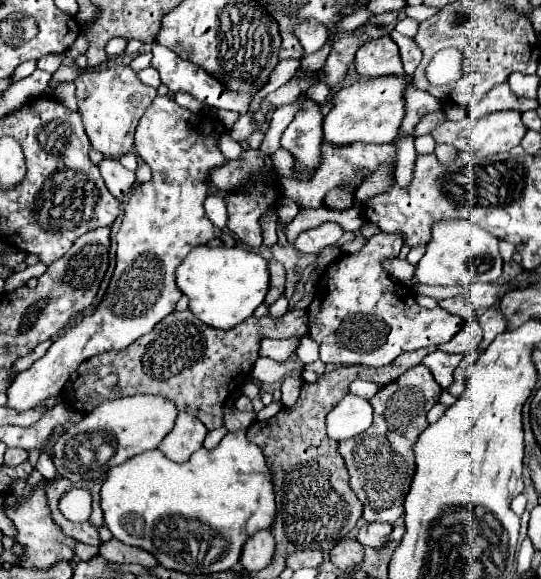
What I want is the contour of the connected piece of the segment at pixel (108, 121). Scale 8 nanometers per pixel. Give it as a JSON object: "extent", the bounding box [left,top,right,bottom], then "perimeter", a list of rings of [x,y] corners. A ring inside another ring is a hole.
{"extent":[75,65,157,159],"perimeter":[[[125,65],[107,67],[103,71],[85,71],[75,79],[77,87],[77,111],[83,119],[85,133],[91,141],[91,147],[105,157],[119,159],[121,155],[129,153],[133,147],[133,135],[137,129],[139,119],[143,117],[145,109],[153,103],[157,91],[153,87],[143,85],[137,79],[137,73]]]}

